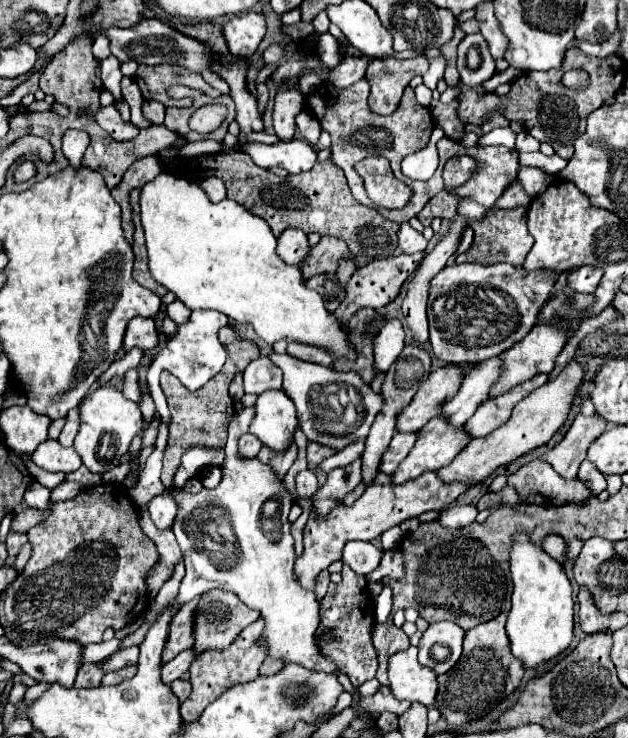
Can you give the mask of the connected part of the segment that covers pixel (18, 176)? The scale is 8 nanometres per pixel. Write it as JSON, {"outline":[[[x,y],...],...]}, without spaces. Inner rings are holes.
{"outline":[[[27,160],[27,162],[21,162],[21,164],[17,166],[17,170],[15,170],[15,174],[13,174],[13,180],[15,180],[17,184],[27,182],[27,180],[31,180],[35,174],[37,174],[35,164]]]}

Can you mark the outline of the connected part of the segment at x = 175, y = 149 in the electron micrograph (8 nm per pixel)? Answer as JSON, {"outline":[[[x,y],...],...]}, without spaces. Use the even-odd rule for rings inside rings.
{"outline":[[[179,138],[173,146],[157,152],[157,158],[163,162],[167,172],[177,172],[181,176],[189,176],[191,180],[217,176],[225,182],[227,198],[235,200],[237,204],[245,206],[255,216],[261,216],[275,236],[281,236],[287,228],[301,228],[305,234],[317,232],[319,236],[335,236],[341,238],[353,256],[367,256],[367,258],[383,258],[391,256],[397,248],[397,232],[399,224],[383,218],[375,208],[357,204],[353,200],[351,190],[347,186],[345,174],[337,168],[331,160],[315,164],[309,172],[299,176],[275,176],[269,170],[263,170],[253,164],[247,154],[227,152],[227,154],[205,154],[197,158],[183,158],[179,156],[179,148],[185,144]]]}

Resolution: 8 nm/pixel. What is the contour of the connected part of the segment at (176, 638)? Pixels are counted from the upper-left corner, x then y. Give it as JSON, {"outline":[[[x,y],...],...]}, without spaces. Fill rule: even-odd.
{"outline":[[[199,598],[191,600],[189,604],[183,604],[181,610],[171,620],[171,630],[167,644],[161,654],[161,664],[167,664],[171,658],[175,658],[179,652],[189,650],[193,646],[193,608],[197,606]]]}

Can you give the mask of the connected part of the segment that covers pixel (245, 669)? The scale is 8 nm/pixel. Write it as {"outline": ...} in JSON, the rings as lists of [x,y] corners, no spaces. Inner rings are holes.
{"outline":[[[263,620],[253,622],[251,626],[247,626],[237,640],[219,652],[203,652],[189,668],[191,672],[191,684],[193,684],[193,692],[191,696],[181,704],[181,718],[185,722],[193,722],[201,716],[201,712],[213,702],[217,700],[217,696],[221,696],[221,692],[225,692],[227,688],[233,688],[237,684],[245,684],[251,682],[259,676],[259,666],[265,660],[265,650],[261,646],[257,646],[257,640],[263,632]]]}

